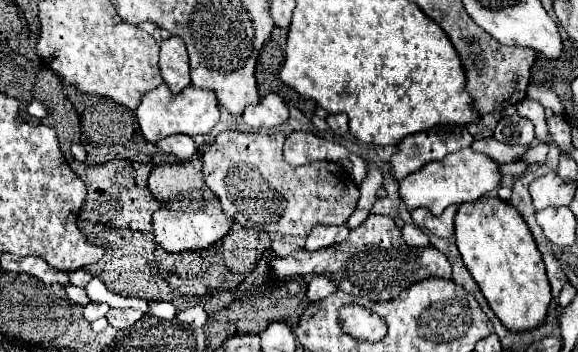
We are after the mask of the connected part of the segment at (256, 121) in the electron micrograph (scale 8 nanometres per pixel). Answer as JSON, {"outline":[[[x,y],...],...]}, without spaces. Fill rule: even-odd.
{"outline":[[[269,93],[257,105],[251,105],[243,111],[243,121],[253,131],[271,131],[283,125],[289,117],[287,105],[281,101],[279,95]]]}

